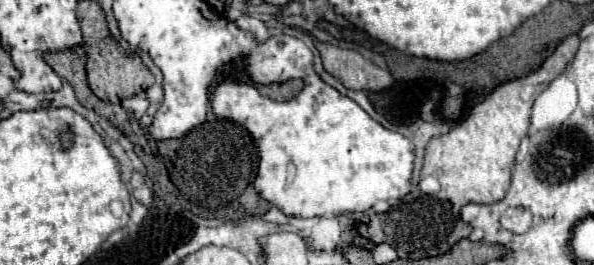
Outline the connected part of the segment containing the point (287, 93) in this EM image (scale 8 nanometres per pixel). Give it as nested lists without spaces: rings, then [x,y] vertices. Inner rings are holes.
[[[287,80],[283,84],[271,84],[267,86],[267,96],[275,98],[275,100],[291,100],[293,96],[297,96],[303,88],[301,80]]]

